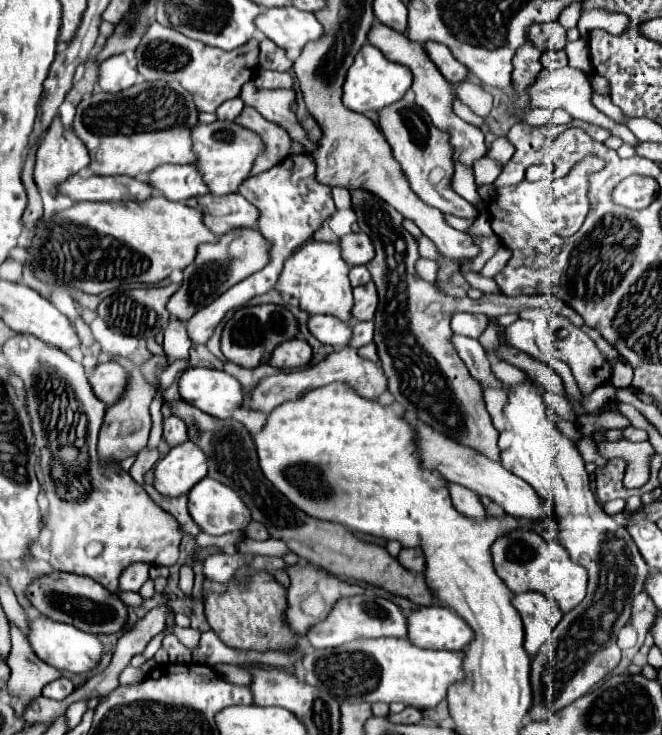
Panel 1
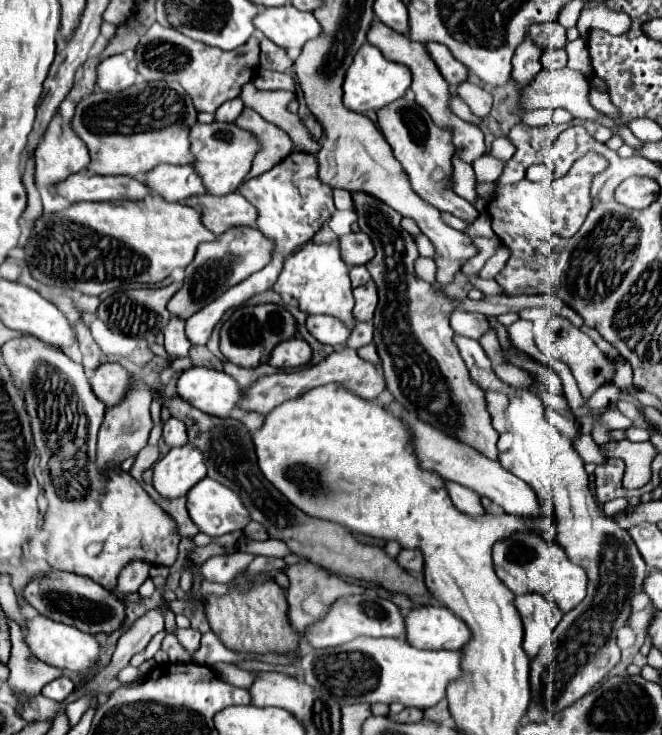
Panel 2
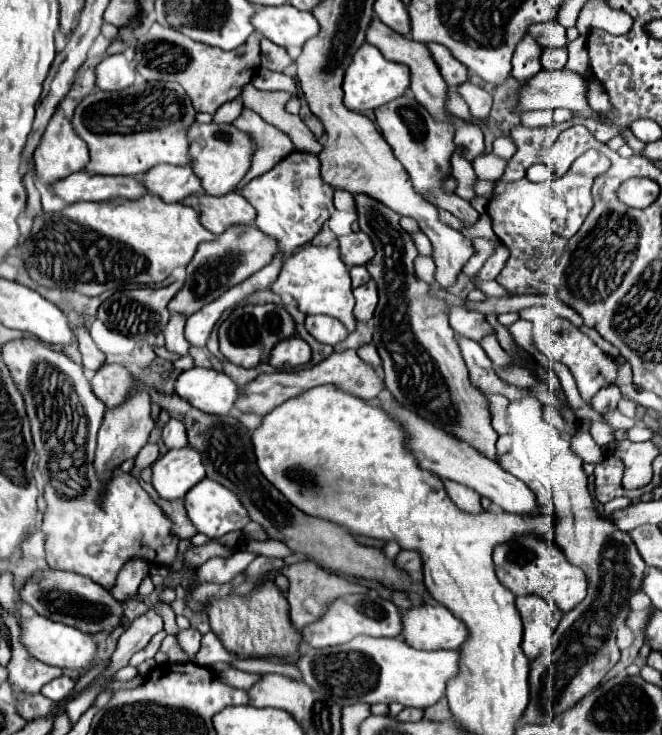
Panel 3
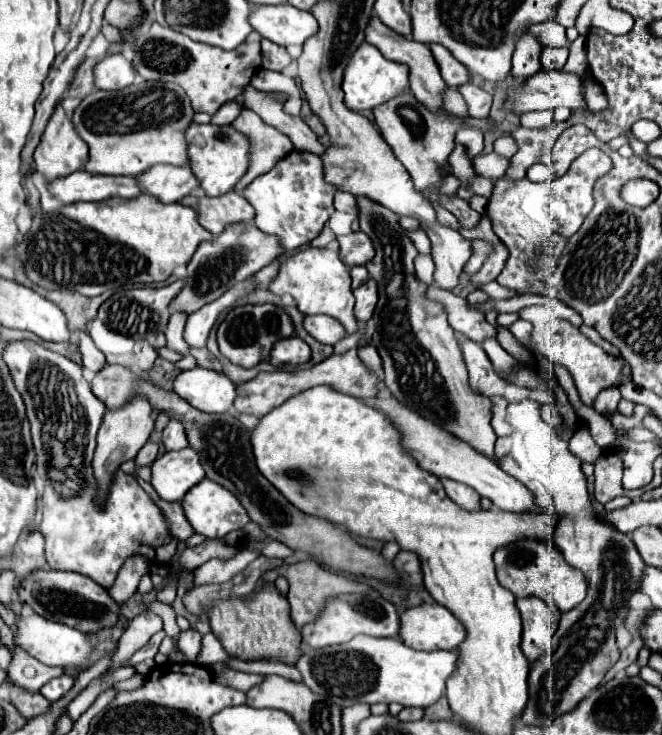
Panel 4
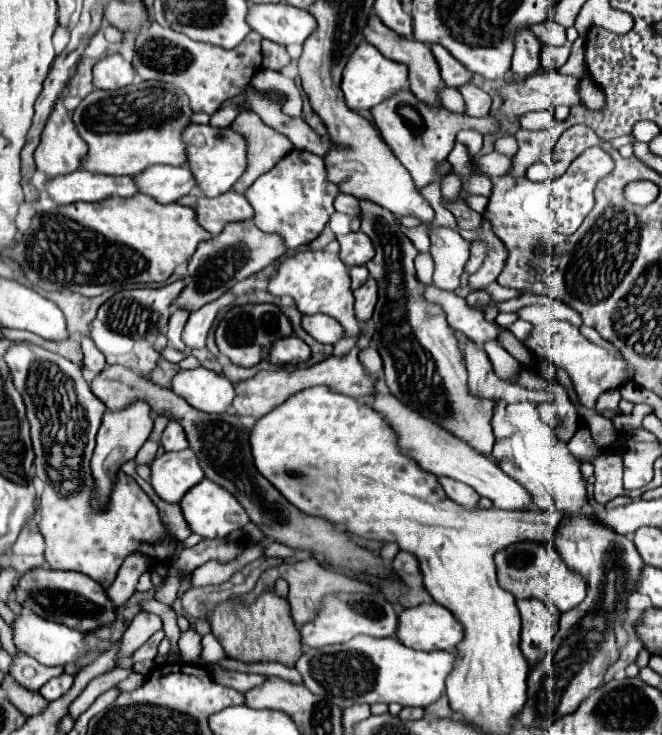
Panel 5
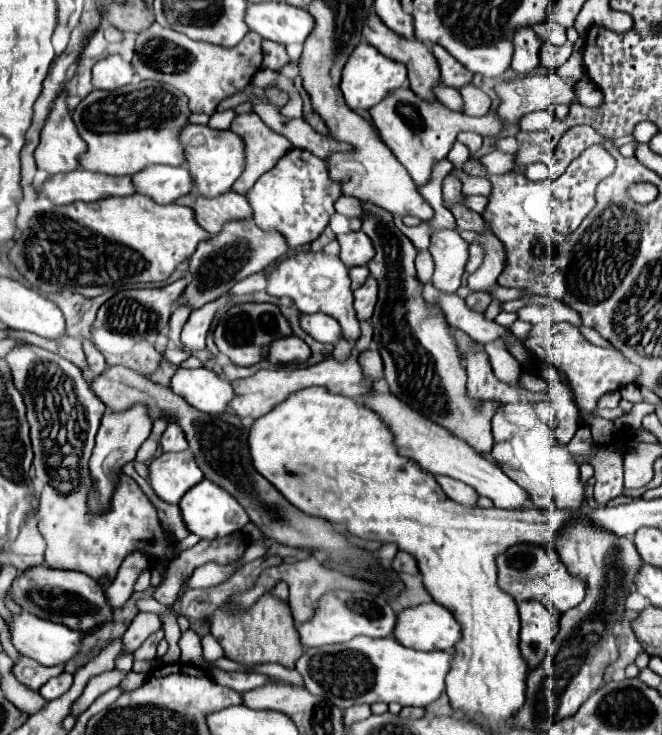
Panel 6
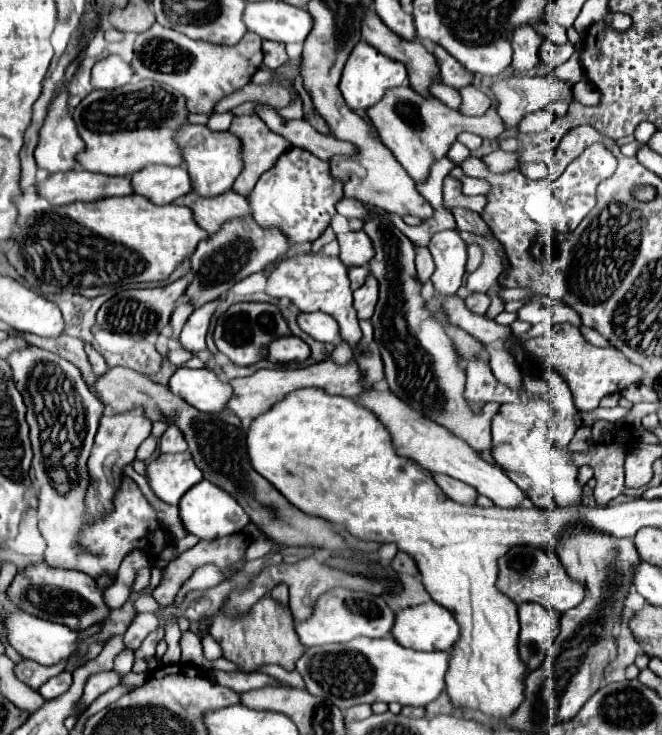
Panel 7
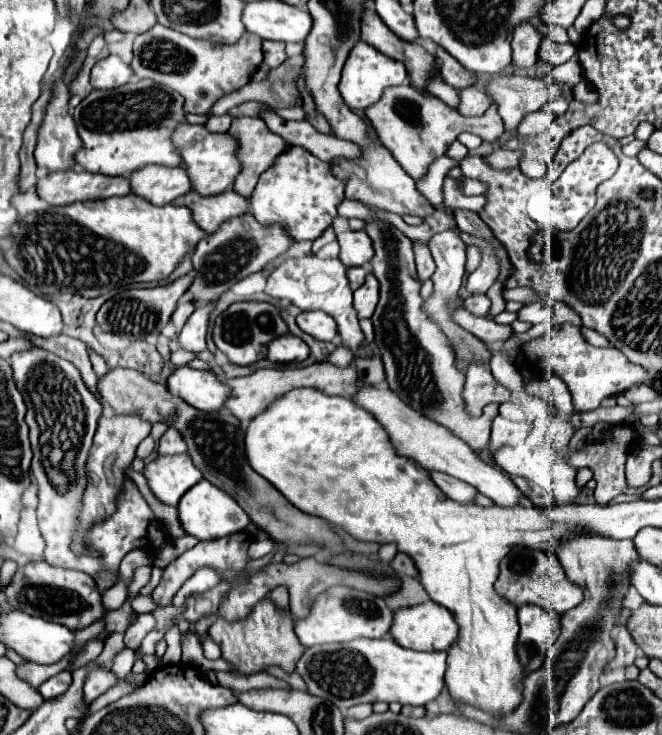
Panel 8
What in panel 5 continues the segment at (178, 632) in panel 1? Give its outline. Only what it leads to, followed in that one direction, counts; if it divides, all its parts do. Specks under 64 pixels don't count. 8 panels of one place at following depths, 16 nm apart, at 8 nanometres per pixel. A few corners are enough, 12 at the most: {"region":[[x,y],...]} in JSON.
{"region":[[190,628],[181,633],[178,647],[186,664],[200,662],[201,635]]}

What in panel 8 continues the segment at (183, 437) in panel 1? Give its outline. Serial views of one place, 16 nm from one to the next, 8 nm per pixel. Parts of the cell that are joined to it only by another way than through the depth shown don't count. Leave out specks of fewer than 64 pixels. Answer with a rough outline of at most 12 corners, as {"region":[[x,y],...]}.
{"region":[[174,426],[158,440],[160,454],[182,454],[186,442]]}

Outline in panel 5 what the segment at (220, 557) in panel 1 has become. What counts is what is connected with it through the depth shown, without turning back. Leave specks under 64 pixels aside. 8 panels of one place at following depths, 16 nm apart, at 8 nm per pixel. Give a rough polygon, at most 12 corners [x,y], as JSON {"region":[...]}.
{"region":[[258,546],[230,562],[210,560],[194,570],[192,586],[222,584],[260,558]]}

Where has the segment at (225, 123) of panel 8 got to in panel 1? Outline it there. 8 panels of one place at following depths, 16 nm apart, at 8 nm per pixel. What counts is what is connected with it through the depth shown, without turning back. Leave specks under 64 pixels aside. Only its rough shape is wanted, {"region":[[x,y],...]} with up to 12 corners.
{"region":[[236,98],[220,104],[218,120],[234,120],[244,102]]}

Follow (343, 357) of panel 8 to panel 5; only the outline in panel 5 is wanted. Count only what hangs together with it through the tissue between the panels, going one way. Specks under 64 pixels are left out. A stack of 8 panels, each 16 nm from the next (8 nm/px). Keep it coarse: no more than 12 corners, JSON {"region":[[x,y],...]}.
{"region":[[362,332],[352,338],[342,338],[334,346],[336,356],[344,356],[356,348]]}

